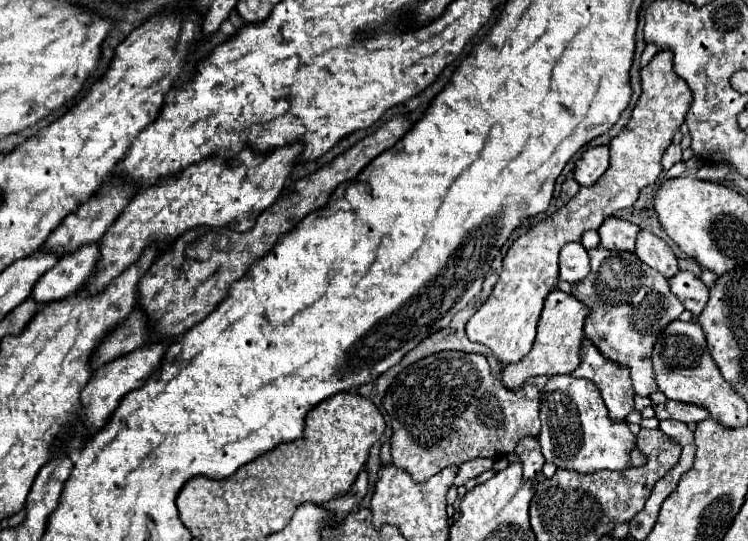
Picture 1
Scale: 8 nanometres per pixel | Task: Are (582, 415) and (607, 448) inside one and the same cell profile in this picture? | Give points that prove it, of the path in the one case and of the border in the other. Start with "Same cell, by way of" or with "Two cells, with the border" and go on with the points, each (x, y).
Same cell, by way of (599, 432)

